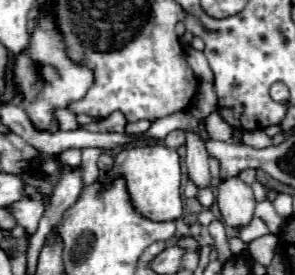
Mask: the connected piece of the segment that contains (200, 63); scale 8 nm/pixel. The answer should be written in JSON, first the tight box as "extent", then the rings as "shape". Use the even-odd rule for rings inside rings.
{"extent":[186,48,214,82],"shape":[[[186,48],[186,58],[188,58],[188,64],[190,64],[190,68],[194,70],[194,74],[198,76],[200,82],[212,82],[214,80],[214,74],[208,66],[208,60],[202,52],[198,52],[194,48]]]}

